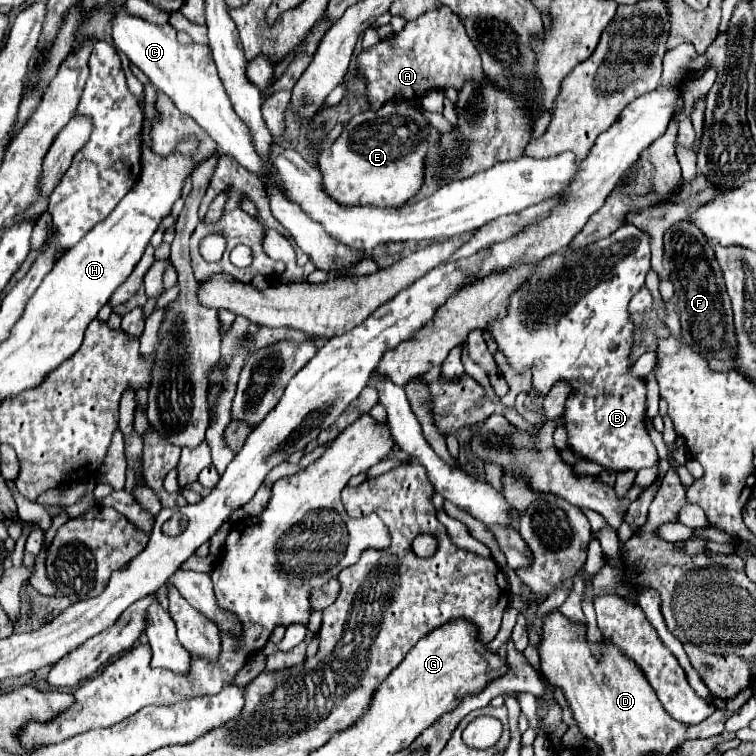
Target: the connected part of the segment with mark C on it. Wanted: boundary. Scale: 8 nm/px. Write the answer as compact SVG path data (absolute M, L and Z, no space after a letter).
M120 8L114 18L112 38L114 46L122 50L158 90L170 96L180 112L192 116L196 124L208 132L208 136L218 144L218 150L222 154L236 158L248 172L260 176L264 162L260 162L260 154L256 154L256 146L252 146L252 132L248 130L248 126L244 126L244 122L240 122L240 116L232 110L230 98L220 82L208 46L182 46L178 44L176 30L170 24L156 26L144 22L142 18L128 16L124 8Z

